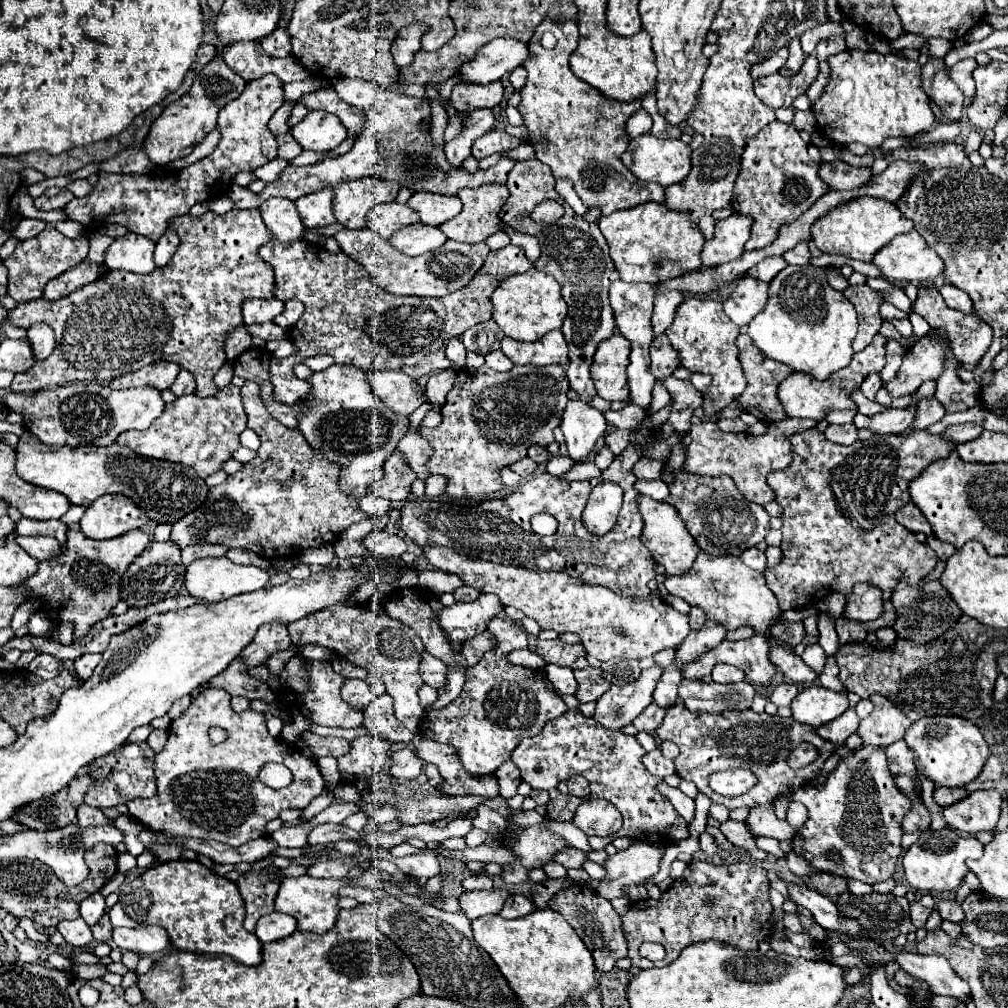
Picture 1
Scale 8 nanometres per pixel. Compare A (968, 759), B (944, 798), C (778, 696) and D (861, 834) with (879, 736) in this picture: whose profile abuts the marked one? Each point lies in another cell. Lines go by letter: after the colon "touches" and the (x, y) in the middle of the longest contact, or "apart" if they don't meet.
A: touches (905, 731)
B: apart
C: apart
D: touches (874, 744)

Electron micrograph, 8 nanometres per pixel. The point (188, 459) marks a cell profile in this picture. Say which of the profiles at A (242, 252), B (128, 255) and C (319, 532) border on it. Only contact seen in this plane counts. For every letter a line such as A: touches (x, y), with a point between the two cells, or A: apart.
A: touches (207, 396)
B: apart
C: touches (243, 406)

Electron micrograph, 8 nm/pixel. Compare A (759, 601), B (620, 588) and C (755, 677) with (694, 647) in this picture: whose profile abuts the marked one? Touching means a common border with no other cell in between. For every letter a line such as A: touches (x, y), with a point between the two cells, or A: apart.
A: touches (718, 623)
B: apart
C: touches (702, 653)

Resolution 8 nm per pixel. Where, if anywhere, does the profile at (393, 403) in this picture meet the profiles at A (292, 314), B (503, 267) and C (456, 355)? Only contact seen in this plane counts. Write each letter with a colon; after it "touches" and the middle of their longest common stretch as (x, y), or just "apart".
A: apart
B: touches (396, 370)
C: apart

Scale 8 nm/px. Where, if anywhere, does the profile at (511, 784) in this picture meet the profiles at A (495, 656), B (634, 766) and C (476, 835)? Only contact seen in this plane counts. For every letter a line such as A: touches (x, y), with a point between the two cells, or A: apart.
A: touches (501, 764)
B: touches (517, 769)
C: apart

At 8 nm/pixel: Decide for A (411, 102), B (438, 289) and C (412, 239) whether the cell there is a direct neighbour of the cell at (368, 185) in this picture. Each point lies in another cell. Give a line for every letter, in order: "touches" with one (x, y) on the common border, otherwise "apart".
A: touches (370, 176)
B: touches (354, 229)
C: apart

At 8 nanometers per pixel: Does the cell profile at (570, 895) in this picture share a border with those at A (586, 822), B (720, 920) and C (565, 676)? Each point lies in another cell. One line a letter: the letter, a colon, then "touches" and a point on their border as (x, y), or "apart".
A: apart
B: touches (624, 936)
C: apart

